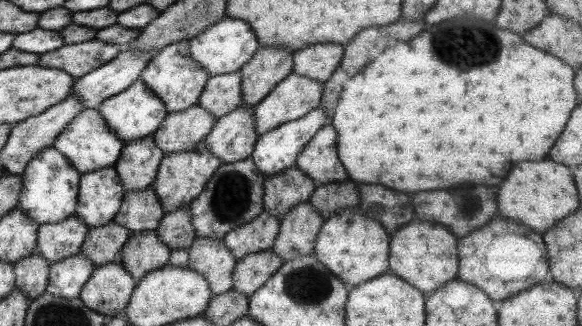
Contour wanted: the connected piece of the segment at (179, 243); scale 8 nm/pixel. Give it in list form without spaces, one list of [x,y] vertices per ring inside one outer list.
[[[181,206],[175,212],[164,214],[154,232],[170,250],[188,249],[194,240],[189,207]]]

